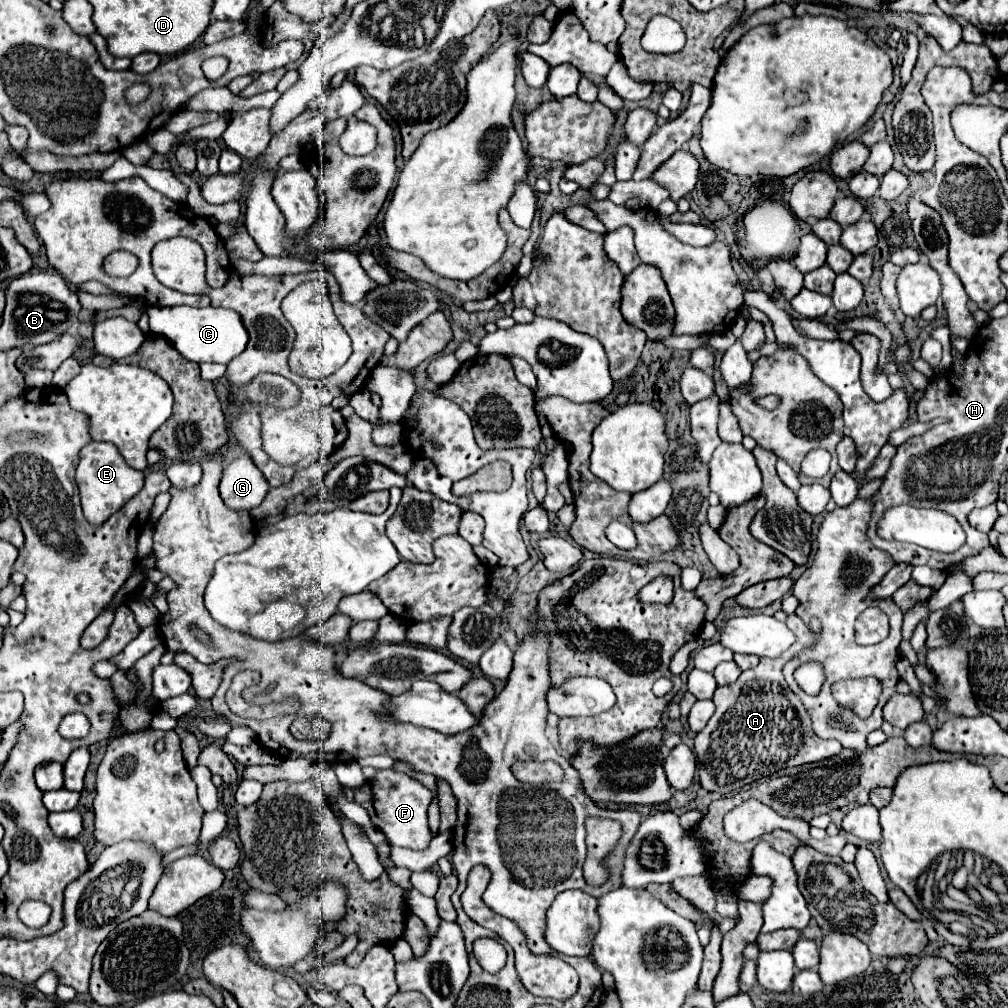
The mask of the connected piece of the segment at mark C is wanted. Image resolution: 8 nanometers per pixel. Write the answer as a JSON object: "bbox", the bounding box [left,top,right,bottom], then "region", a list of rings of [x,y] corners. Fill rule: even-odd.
{"bbox":[148,306,248,364],"region":[[[176,306],[176,308],[148,308],[150,316],[150,332],[158,336],[166,336],[170,344],[192,362],[220,362],[228,364],[232,358],[244,352],[248,342],[248,332],[240,320],[240,314],[228,308],[192,308],[192,306]]]}

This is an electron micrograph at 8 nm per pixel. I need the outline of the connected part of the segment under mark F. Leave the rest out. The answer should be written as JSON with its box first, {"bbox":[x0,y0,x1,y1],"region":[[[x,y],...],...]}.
{"bbox":[352,766,433,850],"region":[[[394,766],[386,770],[376,770],[376,776],[366,780],[360,788],[352,790],[354,802],[366,808],[372,824],[380,830],[392,846],[402,846],[410,850],[426,850],[433,839],[428,826],[426,810],[432,802],[432,792],[408,776],[406,772],[398,772]]]}

